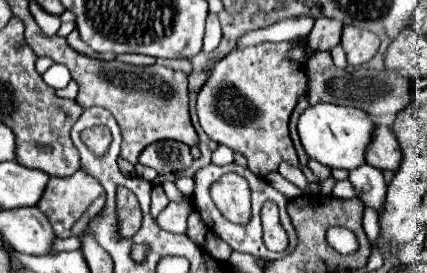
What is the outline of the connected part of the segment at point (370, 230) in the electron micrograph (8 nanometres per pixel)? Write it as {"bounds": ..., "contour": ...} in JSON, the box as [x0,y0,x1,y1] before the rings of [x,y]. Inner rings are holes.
{"bounds":[364,208,378,242],"contour":[[[374,208],[364,210],[364,232],[370,238],[370,242],[378,240],[378,212]]]}

